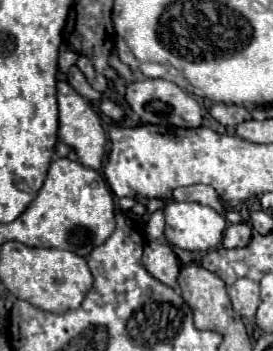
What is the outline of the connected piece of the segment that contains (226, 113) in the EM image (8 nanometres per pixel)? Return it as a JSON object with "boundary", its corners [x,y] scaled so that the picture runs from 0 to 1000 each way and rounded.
{"boundary":[[[780,299],[766,311],[766,322],[810,350],[810,356],[875,356],[883,345],[919,339],[919,322],[897,305],[868,305],[868,299]]]}

